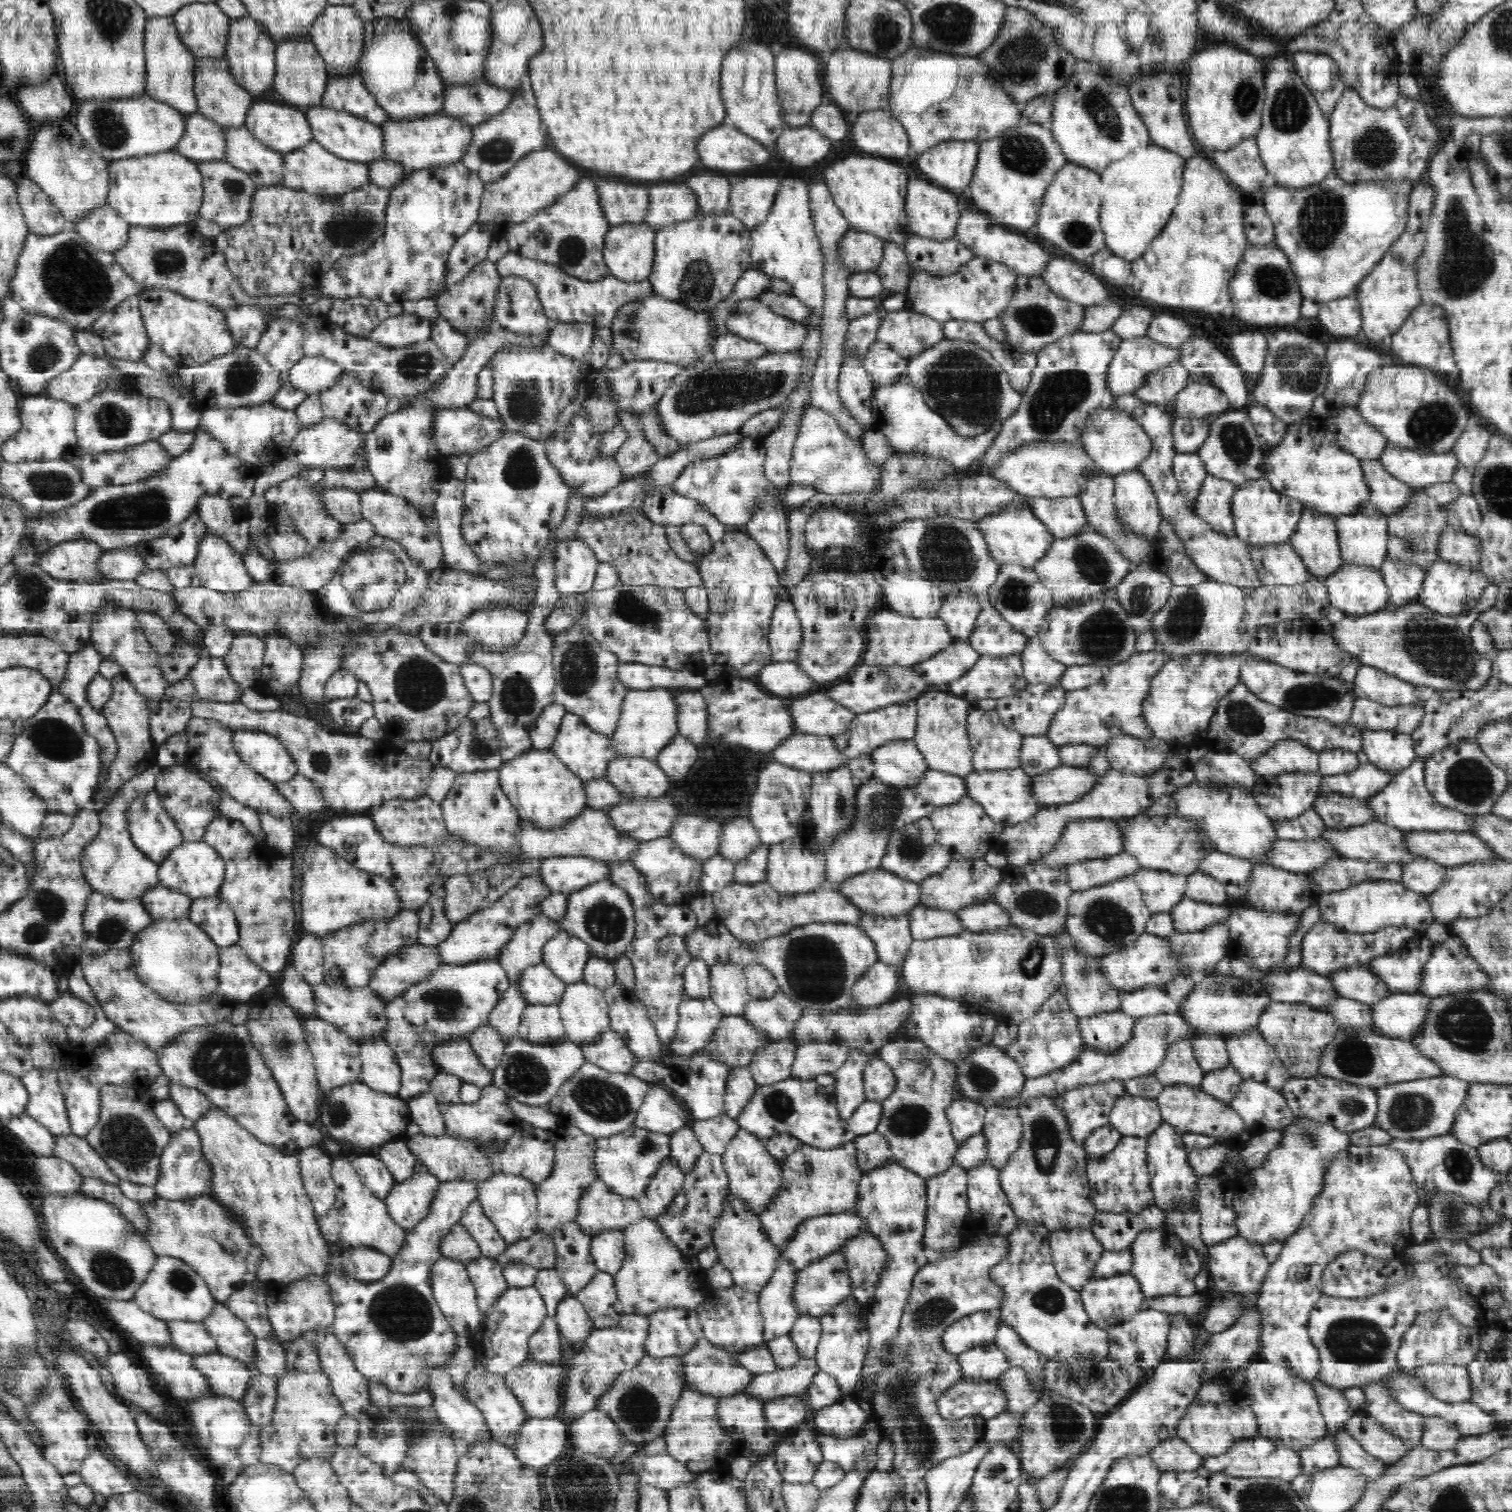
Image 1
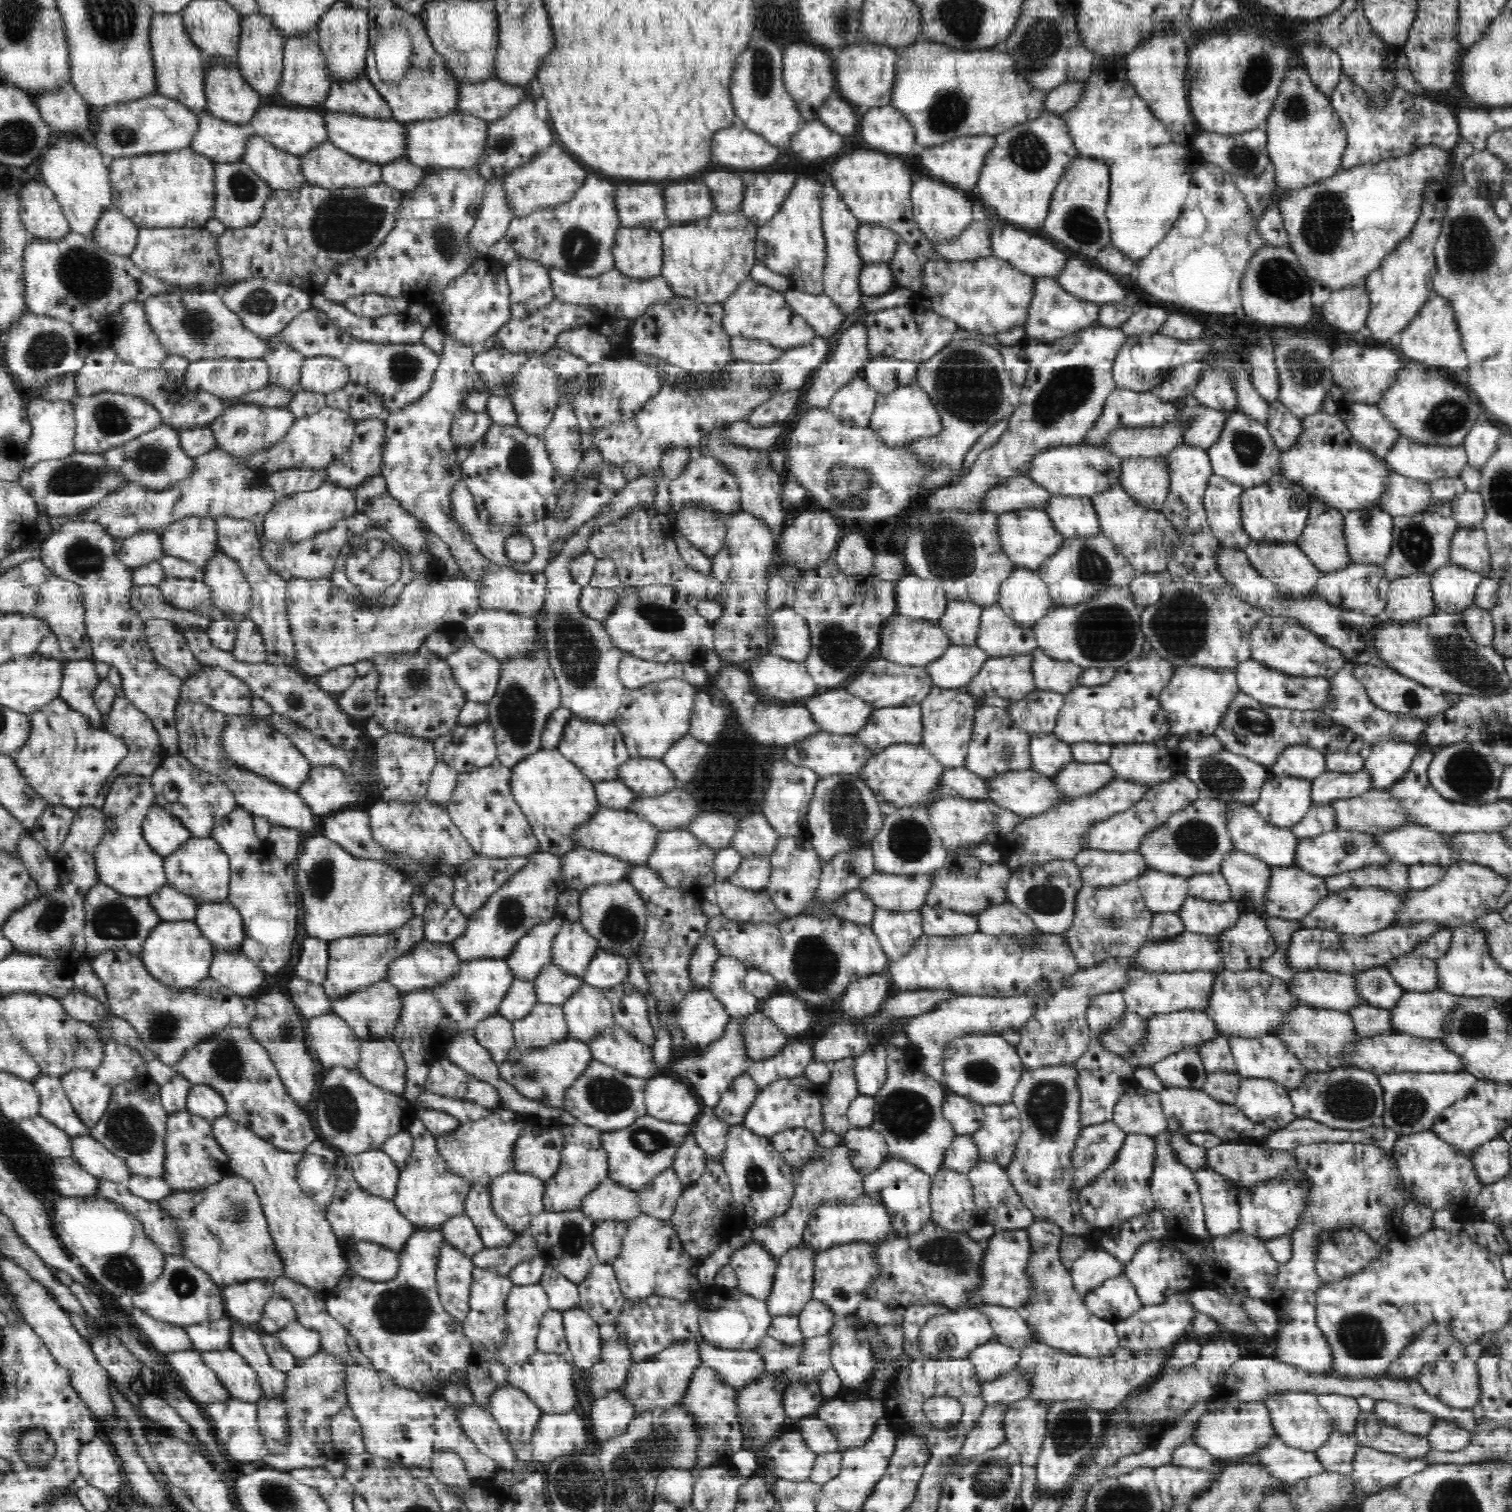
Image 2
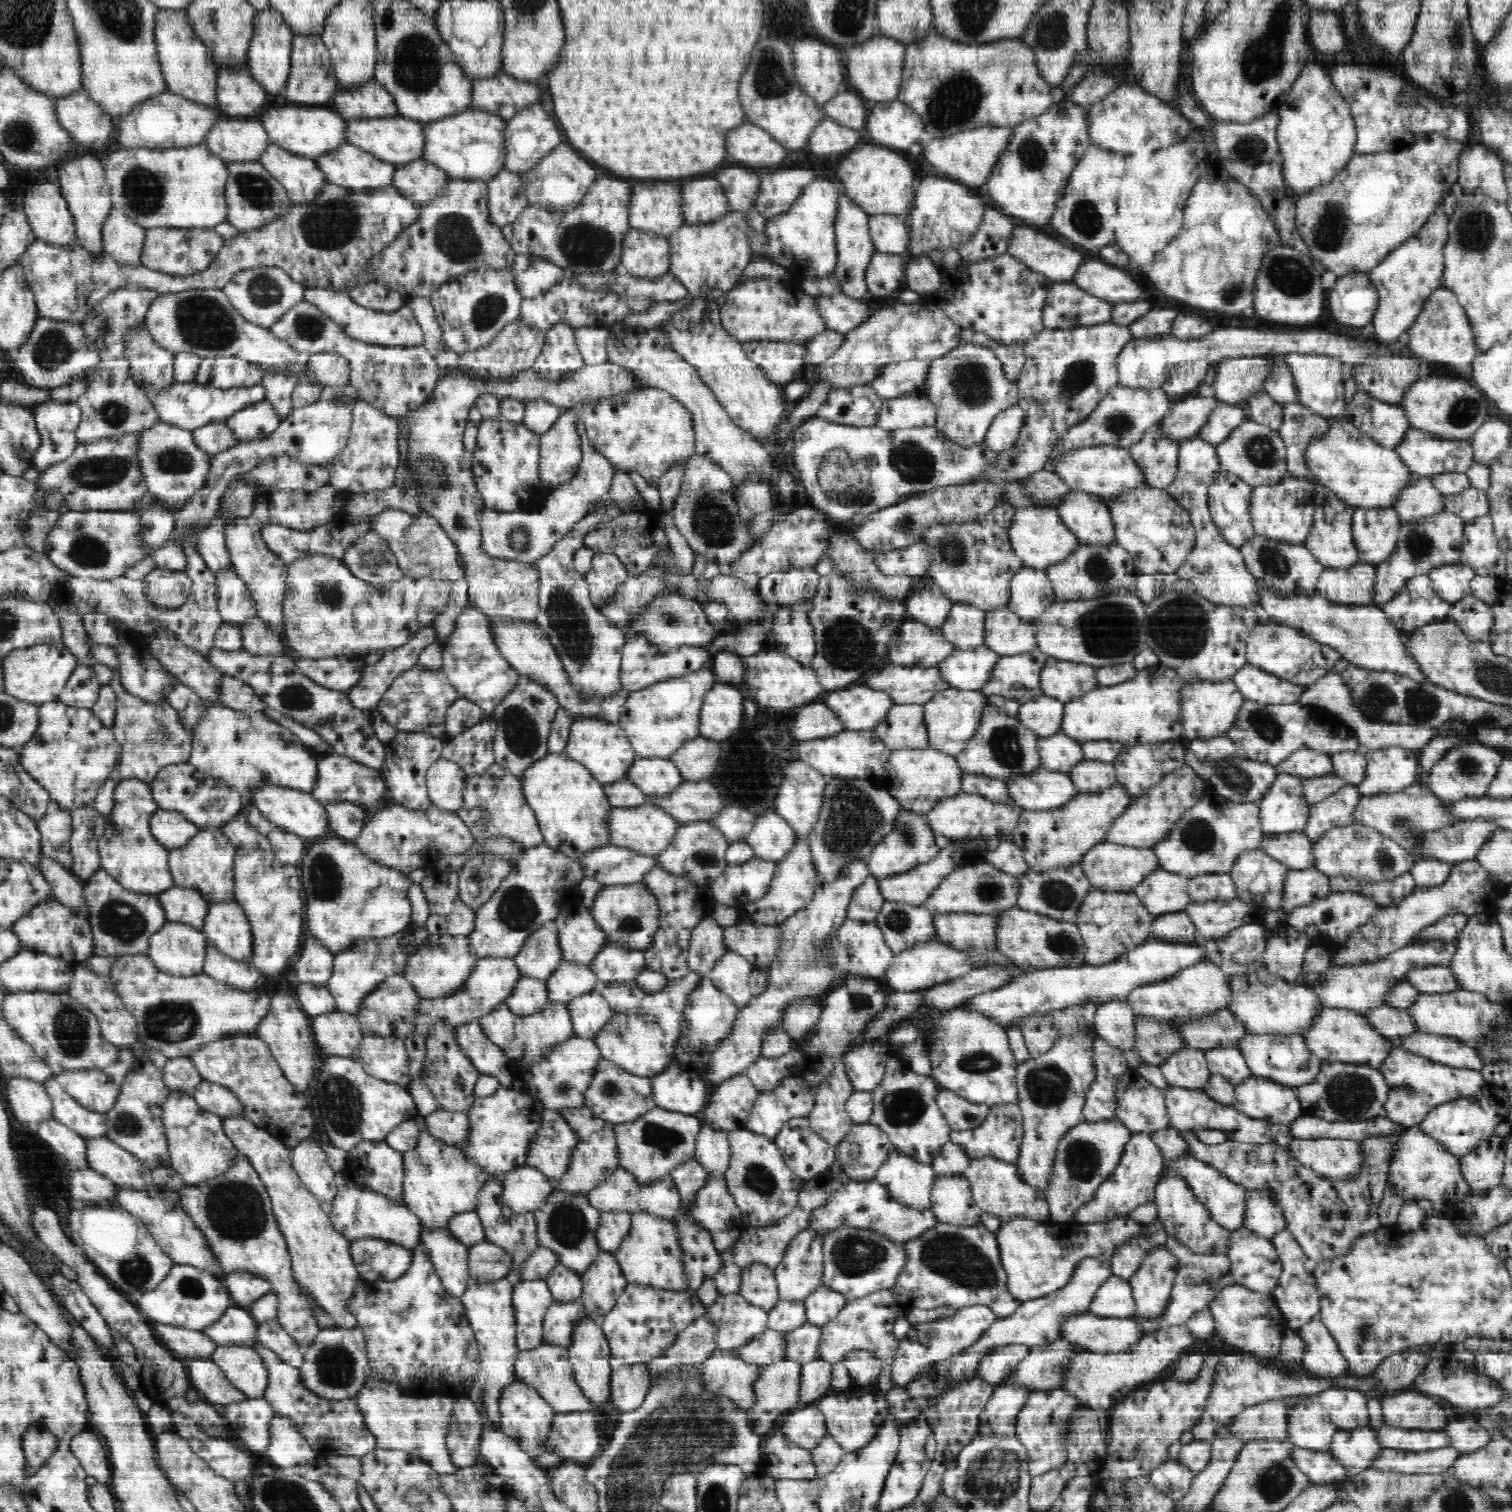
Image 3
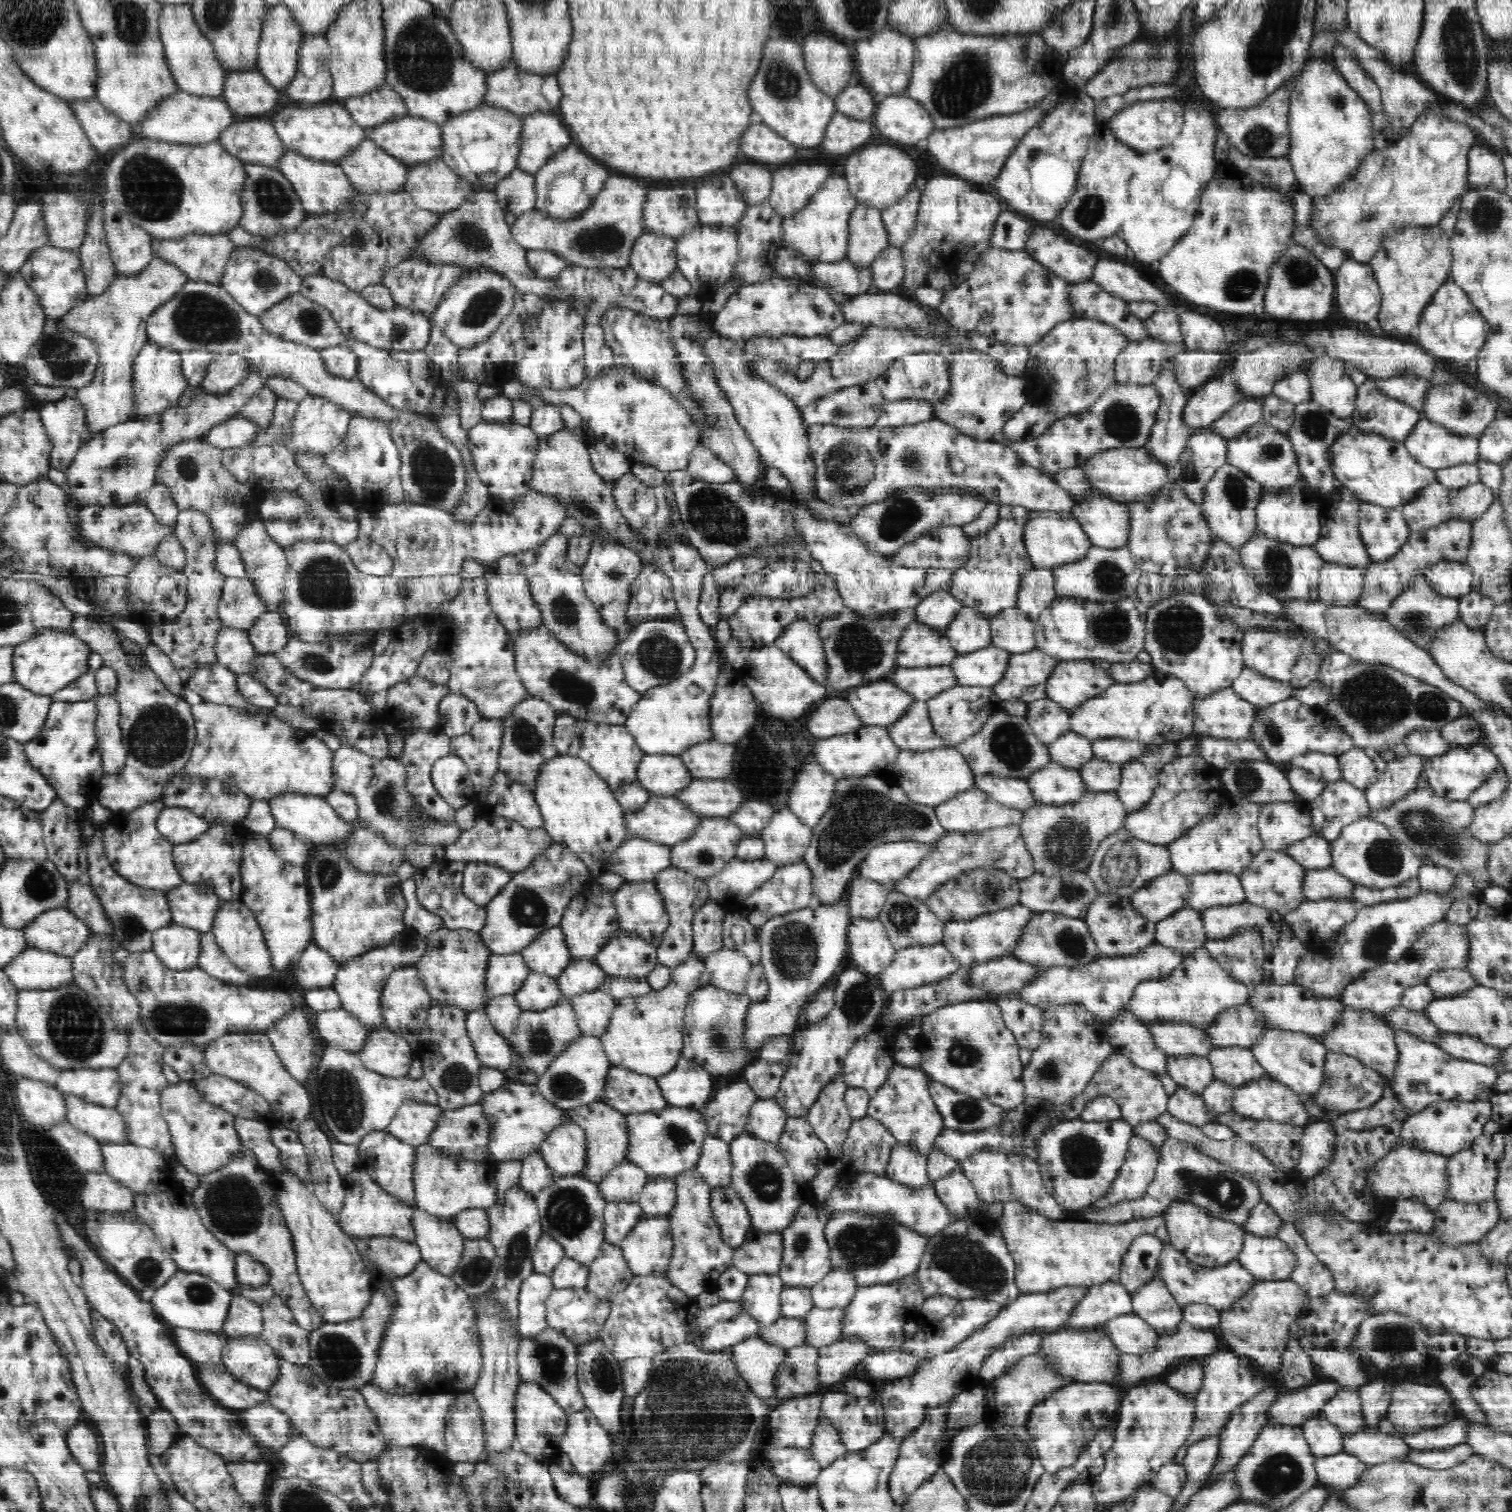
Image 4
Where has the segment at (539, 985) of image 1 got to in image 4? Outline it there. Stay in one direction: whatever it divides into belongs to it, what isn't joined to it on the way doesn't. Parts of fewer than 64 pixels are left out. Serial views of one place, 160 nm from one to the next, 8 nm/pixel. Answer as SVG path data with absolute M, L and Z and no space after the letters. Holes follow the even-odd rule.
M574 957L556 979L563 998L569 1000L572 996L600 988L607 975L594 958Z

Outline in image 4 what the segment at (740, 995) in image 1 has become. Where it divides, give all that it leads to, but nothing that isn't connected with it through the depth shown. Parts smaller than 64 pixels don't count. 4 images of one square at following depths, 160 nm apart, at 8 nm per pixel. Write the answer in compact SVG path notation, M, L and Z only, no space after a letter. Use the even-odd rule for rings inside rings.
M726 946L704 958L709 984L736 994L745 994L752 963L741 952Z

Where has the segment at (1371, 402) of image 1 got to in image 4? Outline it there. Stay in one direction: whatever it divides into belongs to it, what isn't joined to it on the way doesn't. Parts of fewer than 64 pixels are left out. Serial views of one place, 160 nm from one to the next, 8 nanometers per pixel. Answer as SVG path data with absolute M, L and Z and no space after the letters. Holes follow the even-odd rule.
M1464 382L1457 383L1438 383L1432 385L1425 394L1425 403L1421 408L1421 416L1427 418L1430 422L1435 422L1444 428L1447 428L1454 435L1481 436L1486 427L1494 420L1496 414L1496 402L1474 390Z

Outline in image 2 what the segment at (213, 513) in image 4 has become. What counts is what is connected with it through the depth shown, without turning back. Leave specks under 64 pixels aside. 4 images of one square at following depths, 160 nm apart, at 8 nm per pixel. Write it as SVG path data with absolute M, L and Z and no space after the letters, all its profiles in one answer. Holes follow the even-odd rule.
M159 425L155 430L142 434L129 443L105 451L105 463L109 470L115 470L128 483L137 483L156 491L164 490L193 473L193 457L183 451L178 433L179 430L169 425Z

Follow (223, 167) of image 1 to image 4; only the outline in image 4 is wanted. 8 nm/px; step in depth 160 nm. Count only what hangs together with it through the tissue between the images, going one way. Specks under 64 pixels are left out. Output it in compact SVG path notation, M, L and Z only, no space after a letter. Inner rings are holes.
M246 163L245 184L241 192L242 216L239 226L263 237L286 234L302 224L306 210L303 209L291 182L277 169L258 163Z

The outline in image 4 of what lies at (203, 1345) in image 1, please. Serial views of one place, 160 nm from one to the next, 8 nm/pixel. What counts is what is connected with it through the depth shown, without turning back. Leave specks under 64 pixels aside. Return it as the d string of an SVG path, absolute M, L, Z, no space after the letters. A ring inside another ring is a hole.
M234 1295L226 1322L220 1334L230 1338L254 1336L261 1334L263 1329L262 1307L242 1295Z

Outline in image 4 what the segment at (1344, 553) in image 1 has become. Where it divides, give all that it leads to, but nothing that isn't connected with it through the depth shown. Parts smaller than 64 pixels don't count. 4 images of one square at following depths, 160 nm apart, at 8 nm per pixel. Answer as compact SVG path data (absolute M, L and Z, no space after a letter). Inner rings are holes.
M1370 502L1359 506L1359 531L1371 563L1384 562L1392 558L1408 540L1410 529L1401 507L1388 508Z

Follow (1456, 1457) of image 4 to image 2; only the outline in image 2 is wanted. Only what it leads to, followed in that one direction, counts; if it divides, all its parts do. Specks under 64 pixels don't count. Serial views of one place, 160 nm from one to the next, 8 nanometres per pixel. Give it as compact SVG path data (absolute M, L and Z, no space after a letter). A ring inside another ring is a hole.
M1360 1447L1353 1458L1351 1477L1355 1492L1369 1497L1382 1489L1393 1486L1428 1466L1420 1458L1406 1458L1375 1448Z

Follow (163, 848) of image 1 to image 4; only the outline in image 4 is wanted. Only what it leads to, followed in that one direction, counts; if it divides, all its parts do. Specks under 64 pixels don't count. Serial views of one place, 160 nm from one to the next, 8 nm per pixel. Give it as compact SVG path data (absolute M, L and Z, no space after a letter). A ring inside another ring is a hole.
M165 807L160 811L156 827L172 845L187 844L208 832L211 825L201 816L183 807Z

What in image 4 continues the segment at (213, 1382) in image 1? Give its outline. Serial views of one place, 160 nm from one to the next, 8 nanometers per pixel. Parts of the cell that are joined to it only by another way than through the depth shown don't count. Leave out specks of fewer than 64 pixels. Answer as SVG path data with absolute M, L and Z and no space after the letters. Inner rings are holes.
M258 1334L256 1337L227 1337L221 1363L238 1382L258 1390L269 1391L280 1376L279 1362L281 1359Z

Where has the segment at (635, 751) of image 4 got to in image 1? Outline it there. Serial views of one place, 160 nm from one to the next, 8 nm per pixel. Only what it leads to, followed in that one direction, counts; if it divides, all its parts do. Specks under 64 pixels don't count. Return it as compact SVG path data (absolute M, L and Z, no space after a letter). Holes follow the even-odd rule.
M571 712L564 715L557 737L549 750L583 782L604 778L608 764L618 756L613 737L594 732L588 725L584 724L581 716Z

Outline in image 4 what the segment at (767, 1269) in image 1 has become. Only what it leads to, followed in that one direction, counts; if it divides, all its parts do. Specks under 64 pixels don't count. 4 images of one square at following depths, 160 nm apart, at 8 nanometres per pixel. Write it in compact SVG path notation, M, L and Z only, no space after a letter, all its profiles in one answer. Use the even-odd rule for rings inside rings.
M777 1274L750 1275L748 1287L738 1302L761 1328L782 1318L781 1293L784 1288Z

